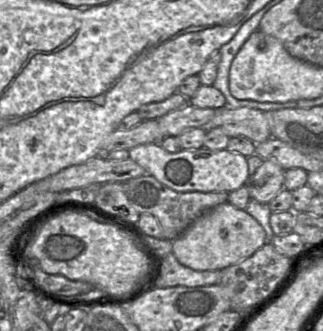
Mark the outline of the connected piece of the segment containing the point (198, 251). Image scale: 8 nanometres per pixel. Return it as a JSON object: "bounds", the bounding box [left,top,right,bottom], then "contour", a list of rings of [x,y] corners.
{"bounds":[172,203,266,271],"contour":[[[222,203],[204,212],[172,241],[172,253],[183,266],[196,271],[221,271],[252,256],[266,244],[262,226],[245,210]]]}

